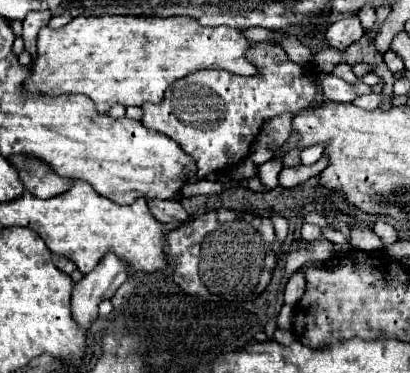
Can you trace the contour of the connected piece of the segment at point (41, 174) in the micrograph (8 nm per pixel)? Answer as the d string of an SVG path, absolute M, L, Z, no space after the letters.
M24 157L22 165L16 167L20 181L24 189L38 199L48 199L52 195L64 193L68 189L68 179L58 177L48 165L44 165L40 159L34 157Z

